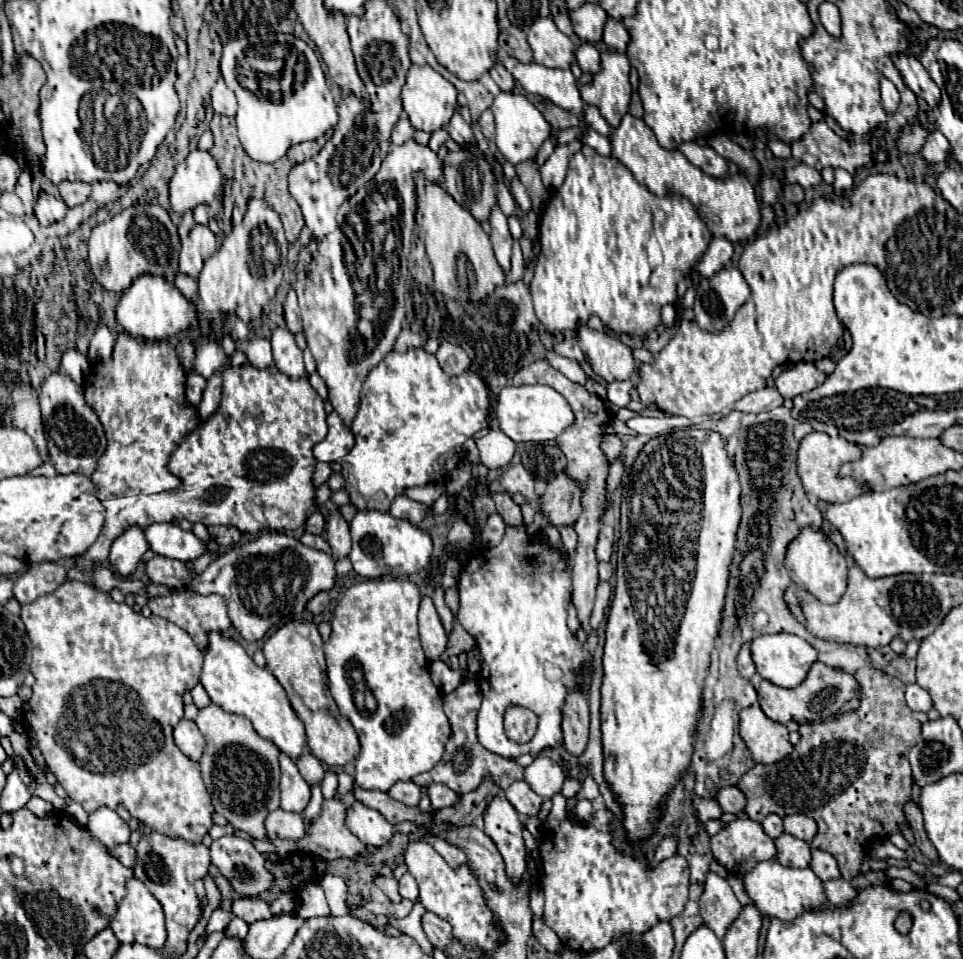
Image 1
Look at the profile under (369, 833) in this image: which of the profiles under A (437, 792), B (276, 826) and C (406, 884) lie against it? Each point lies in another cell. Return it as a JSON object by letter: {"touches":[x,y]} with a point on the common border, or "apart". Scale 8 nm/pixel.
{"A":"apart","B":"apart","C":"apart"}

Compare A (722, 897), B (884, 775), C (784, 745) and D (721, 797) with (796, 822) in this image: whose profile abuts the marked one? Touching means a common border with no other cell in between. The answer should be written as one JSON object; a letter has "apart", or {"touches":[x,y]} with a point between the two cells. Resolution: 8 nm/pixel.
{"A":"apart","B":{"touches":[807,816]},"C":"apart","D":"apart"}

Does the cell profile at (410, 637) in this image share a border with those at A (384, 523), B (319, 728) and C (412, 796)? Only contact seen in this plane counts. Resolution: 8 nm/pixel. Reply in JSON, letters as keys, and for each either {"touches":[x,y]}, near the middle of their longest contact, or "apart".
{"A":{"touches":[383,578]},"B":{"touches":[337,703]},"C":{"touches":[399,780]}}

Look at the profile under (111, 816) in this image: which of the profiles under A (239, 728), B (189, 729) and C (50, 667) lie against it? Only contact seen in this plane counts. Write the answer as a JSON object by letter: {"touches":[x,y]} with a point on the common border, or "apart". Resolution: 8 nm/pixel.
{"A":"apart","B":"apart","C":{"touches":[102,806]}}

